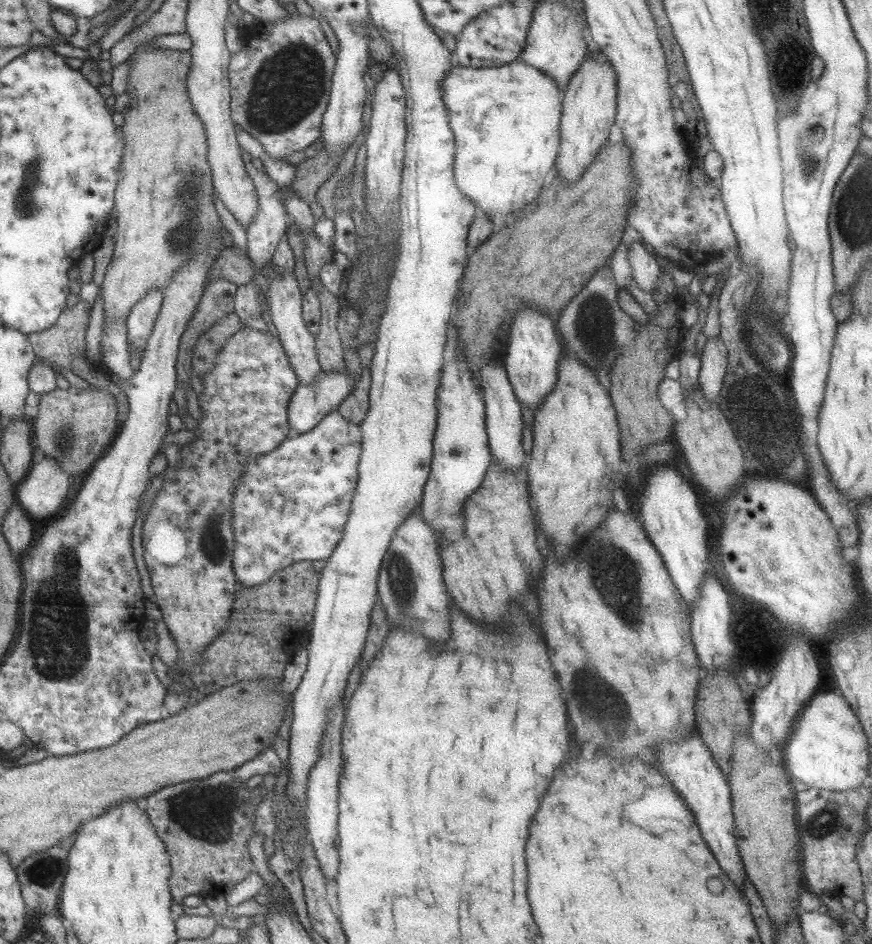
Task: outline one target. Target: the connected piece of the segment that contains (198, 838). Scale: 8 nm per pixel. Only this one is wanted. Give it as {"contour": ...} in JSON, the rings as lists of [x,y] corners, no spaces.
{"contour":[[[217,771],[200,780],[201,786],[197,779],[184,780],[164,786],[145,798],[149,822],[157,836],[166,844],[172,870],[169,876],[169,892],[172,903],[177,905],[182,905],[182,899],[188,895],[227,895],[235,884],[247,878],[249,871],[253,869],[245,842],[259,833],[259,826],[253,822],[254,812],[251,812],[255,810],[251,802],[257,802],[259,799],[249,792],[251,788],[247,788],[247,784],[239,784],[233,780],[233,772]]]}

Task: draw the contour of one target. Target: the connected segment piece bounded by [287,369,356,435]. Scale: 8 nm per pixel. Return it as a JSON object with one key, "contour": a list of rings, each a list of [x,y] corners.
{"contour":[[[344,369],[331,374],[320,372],[312,384],[297,385],[287,403],[287,422],[291,433],[302,434],[313,429],[327,412],[337,410],[339,402],[355,384]]]}

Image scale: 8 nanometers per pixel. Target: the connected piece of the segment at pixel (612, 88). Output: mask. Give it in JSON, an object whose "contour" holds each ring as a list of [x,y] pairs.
{"contour":[[[597,50],[583,58],[579,69],[564,89],[559,119],[559,144],[554,164],[556,174],[565,182],[575,182],[596,158],[607,141],[609,128],[614,124],[616,109],[616,80],[607,58]]]}

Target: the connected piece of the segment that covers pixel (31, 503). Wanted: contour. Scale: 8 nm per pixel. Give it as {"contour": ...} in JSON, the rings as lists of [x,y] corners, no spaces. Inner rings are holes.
{"contour":[[[43,458],[39,464],[31,464],[17,486],[15,496],[34,524],[35,520],[55,519],[65,508],[68,477],[52,458]]]}

